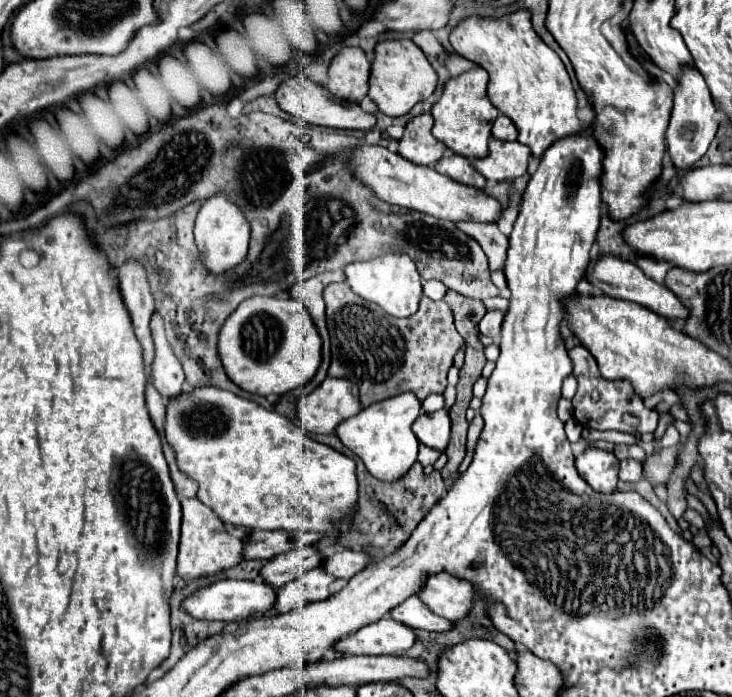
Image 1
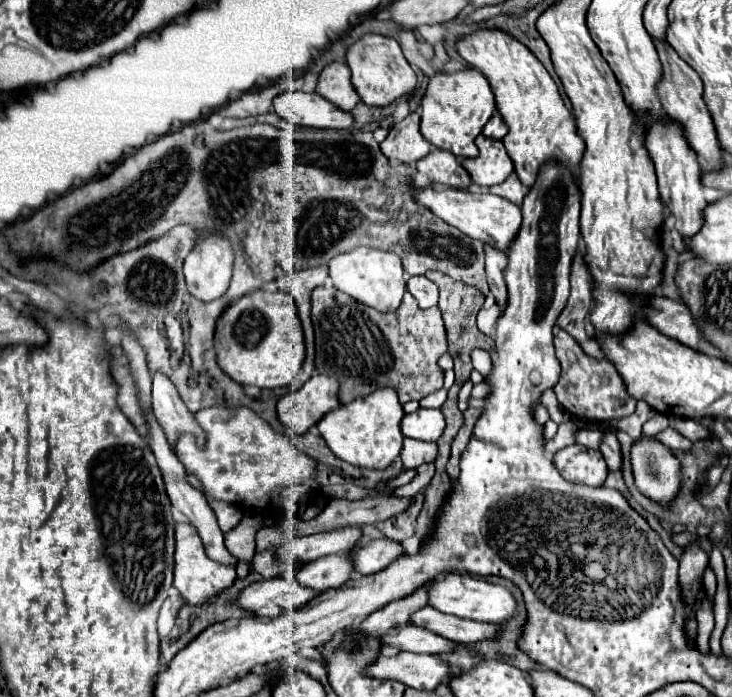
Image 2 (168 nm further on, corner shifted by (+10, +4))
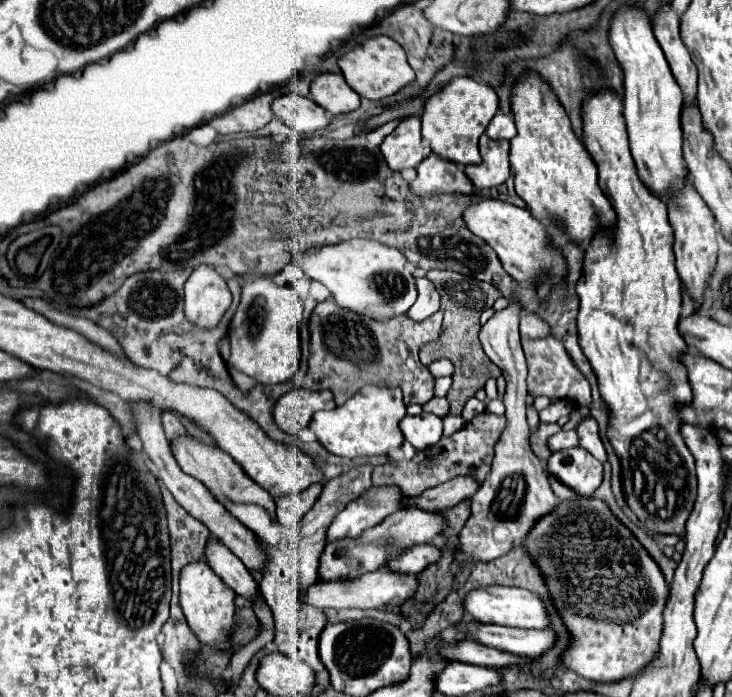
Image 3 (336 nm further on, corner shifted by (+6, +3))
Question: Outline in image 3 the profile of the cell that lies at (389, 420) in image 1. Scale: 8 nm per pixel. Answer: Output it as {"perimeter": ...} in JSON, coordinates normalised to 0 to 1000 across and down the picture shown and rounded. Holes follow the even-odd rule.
{"perimeter":[[[497,554],[467,582],[426,597],[421,614],[432,623],[434,634],[459,654],[470,654],[470,657],[514,654],[514,651],[530,651],[536,643],[549,640],[552,626],[544,614],[544,605],[552,597],[555,597],[555,582],[549,577],[546,557]]]}

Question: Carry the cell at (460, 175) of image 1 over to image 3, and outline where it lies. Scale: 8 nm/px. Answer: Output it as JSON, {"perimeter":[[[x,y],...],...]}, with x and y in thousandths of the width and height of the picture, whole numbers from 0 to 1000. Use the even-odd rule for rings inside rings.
{"perimeter":[[[587,221],[577,235],[568,241],[571,253],[560,264],[563,278],[574,284],[587,284],[590,278],[645,278],[648,267],[634,250],[631,238],[623,232],[598,227],[596,221]]]}

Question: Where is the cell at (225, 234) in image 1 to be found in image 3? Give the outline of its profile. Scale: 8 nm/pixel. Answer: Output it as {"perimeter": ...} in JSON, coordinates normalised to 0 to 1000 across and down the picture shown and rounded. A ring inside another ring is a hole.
{"perimeter":[[[270,382],[251,410],[251,453],[273,473],[290,473],[317,436],[306,399],[287,382]]]}

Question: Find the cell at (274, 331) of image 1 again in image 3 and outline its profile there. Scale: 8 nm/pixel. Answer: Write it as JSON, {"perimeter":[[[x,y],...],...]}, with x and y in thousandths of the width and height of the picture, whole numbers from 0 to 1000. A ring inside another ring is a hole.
{"perimeter":[[[366,396],[347,399],[342,407],[339,405],[331,407],[331,428],[314,471],[314,499],[317,499],[314,522],[320,522],[320,528],[339,537],[352,551],[393,548],[404,537],[410,519],[410,499],[404,479],[404,468],[410,459],[413,459],[413,433],[407,430],[399,410],[377,410]]]}

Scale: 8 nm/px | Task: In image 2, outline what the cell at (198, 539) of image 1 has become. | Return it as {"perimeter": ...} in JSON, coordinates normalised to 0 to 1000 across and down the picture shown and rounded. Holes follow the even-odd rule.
{"perimeter":[[[246,747],[240,750],[240,813],[238,813],[238,842],[246,848],[254,865],[273,868],[284,857],[301,851],[306,842],[311,842],[322,831],[322,813],[306,811],[298,805],[290,805],[281,796],[281,788],[276,782],[276,773],[270,762],[257,750]]]}

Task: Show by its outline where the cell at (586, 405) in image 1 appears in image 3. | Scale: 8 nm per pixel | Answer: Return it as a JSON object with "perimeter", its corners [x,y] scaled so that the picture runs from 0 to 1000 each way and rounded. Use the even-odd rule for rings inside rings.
{"perimeter":[[[754,482],[732,485],[732,488],[716,485],[713,499],[716,499],[716,508],[719,508],[719,519],[721,519],[721,562],[727,568],[740,565],[740,568],[749,568],[749,571],[776,574],[784,582],[803,582],[809,577],[806,574],[806,551],[787,531],[779,511],[773,508],[768,491],[762,491]]]}

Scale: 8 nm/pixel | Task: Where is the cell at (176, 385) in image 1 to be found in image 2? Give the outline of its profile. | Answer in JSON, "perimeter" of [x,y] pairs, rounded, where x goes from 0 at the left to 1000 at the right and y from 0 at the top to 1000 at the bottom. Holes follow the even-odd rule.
{"perimeter":[[[210,535],[208,541],[208,584],[210,584],[210,593],[213,593],[213,601],[219,604],[219,610],[224,610],[224,621],[230,621],[230,633],[235,638],[235,633],[240,630],[240,621],[246,618],[257,618],[257,621],[265,621],[276,638],[276,630],[279,630],[279,621],[273,621],[273,613],[268,613],[268,607],[262,604],[262,593],[257,590],[257,584],[251,581],[249,570],[243,567],[238,549],[224,538],[224,535]]]}

